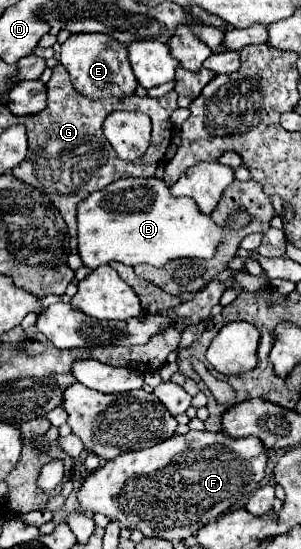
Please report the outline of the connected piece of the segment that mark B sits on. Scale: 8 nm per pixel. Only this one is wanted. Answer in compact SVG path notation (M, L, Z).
M128 177L128 179L118 179L110 183L108 187L94 191L88 199L84 199L78 205L78 251L90 269L106 265L110 261L120 261L124 265L152 265L152 267L164 267L166 263L174 259L188 259L188 257L200 257L200 259L210 259L216 251L216 247L224 241L224 235L228 231L242 229L252 221L252 215L244 209L238 207L230 217L226 219L226 225L220 227L212 221L212 215L200 213L196 203L190 197L174 197L170 193L170 185L164 183L158 177Z

